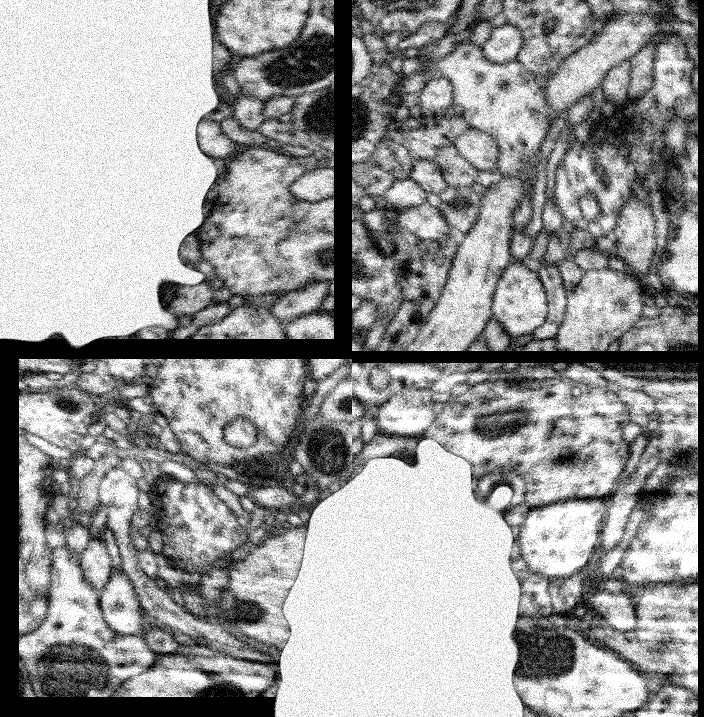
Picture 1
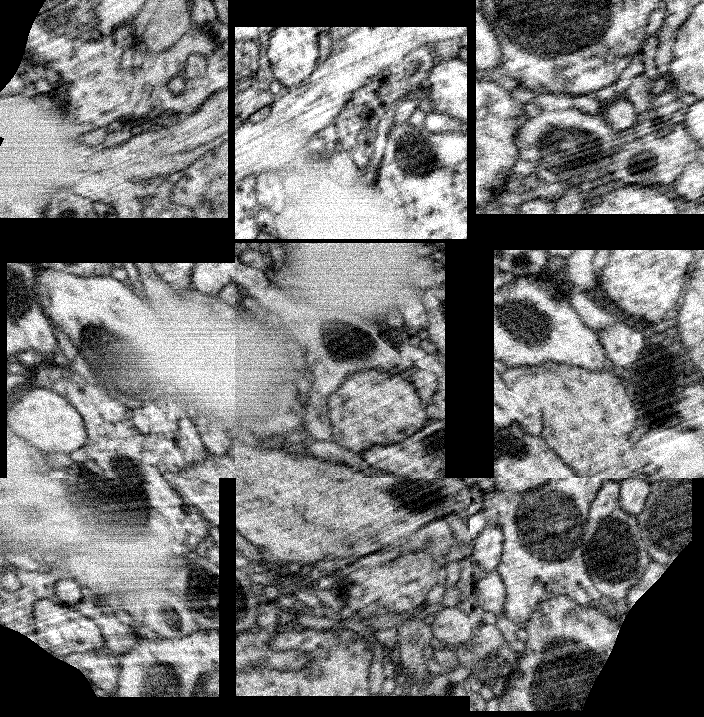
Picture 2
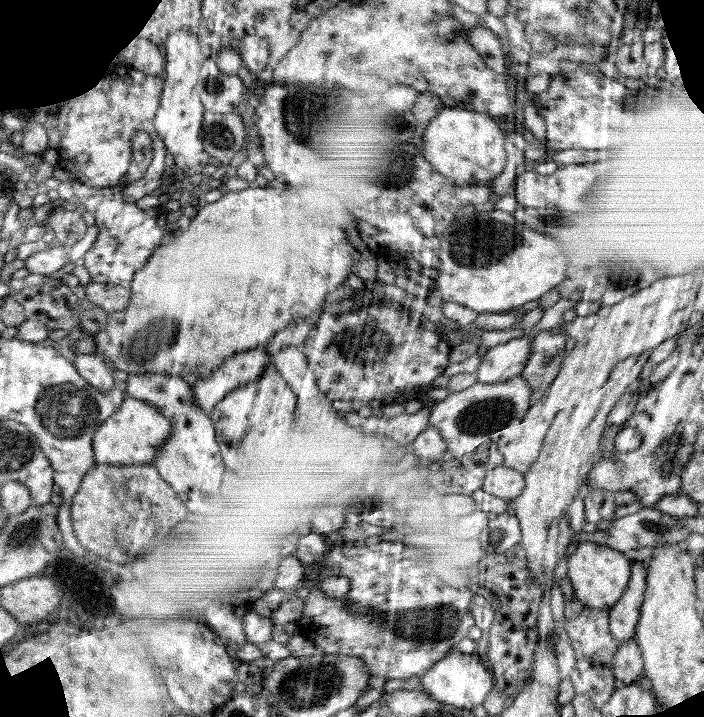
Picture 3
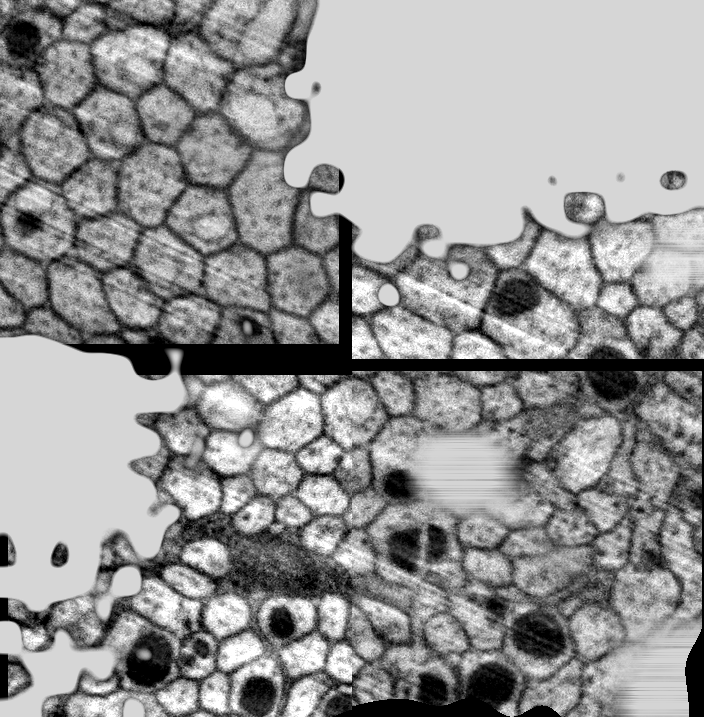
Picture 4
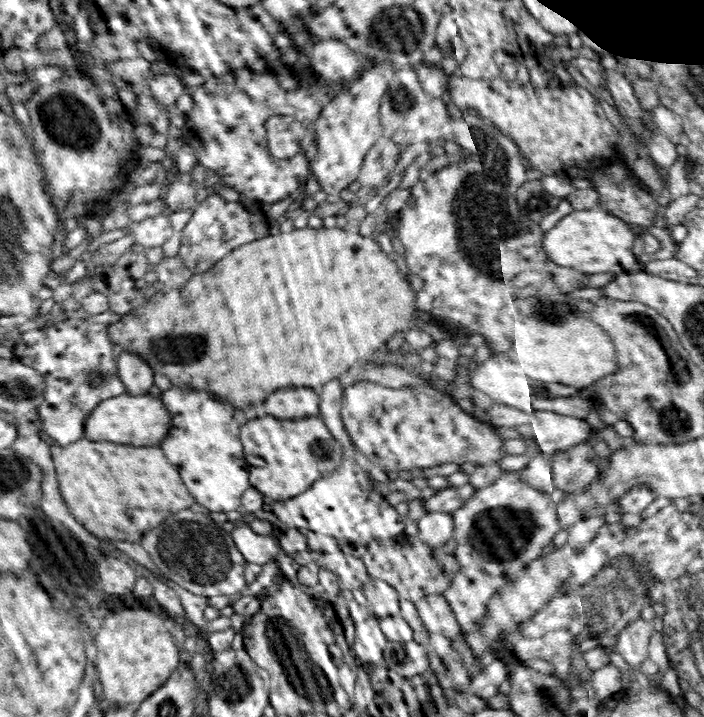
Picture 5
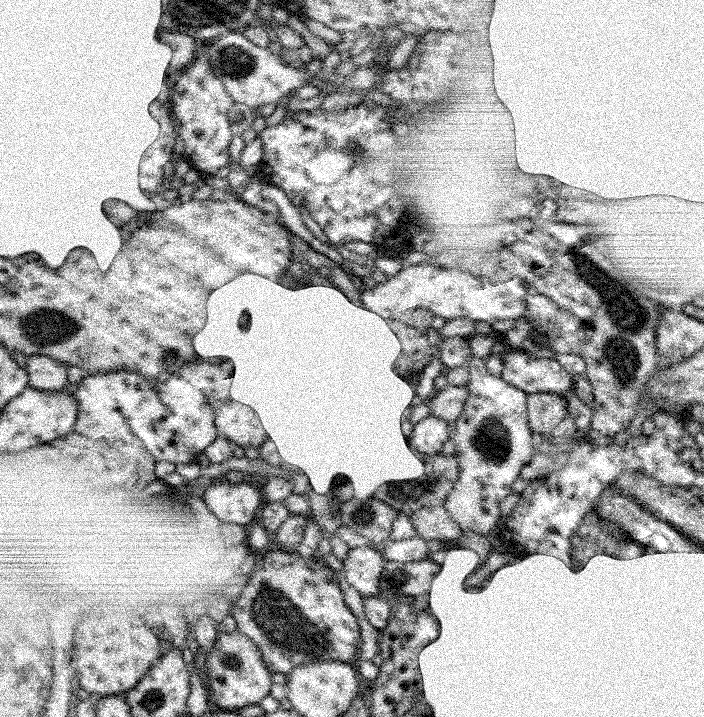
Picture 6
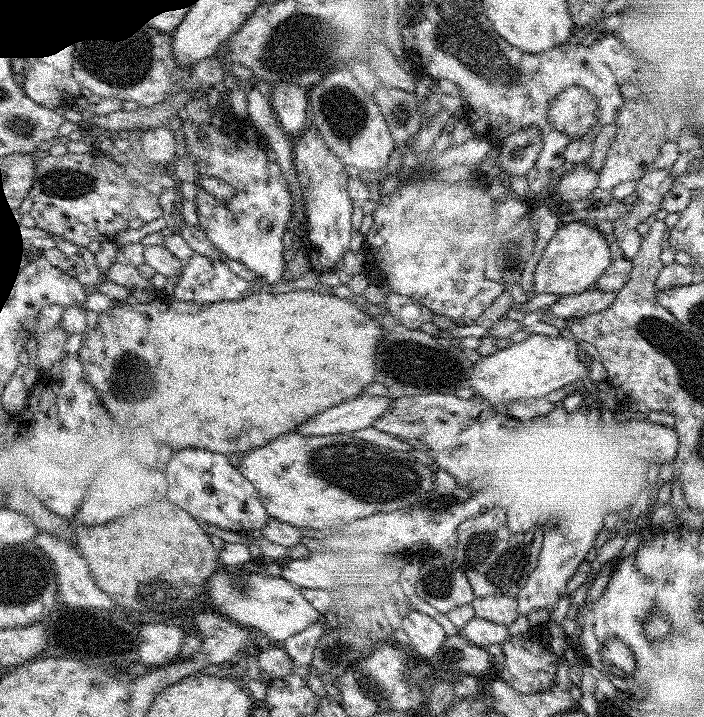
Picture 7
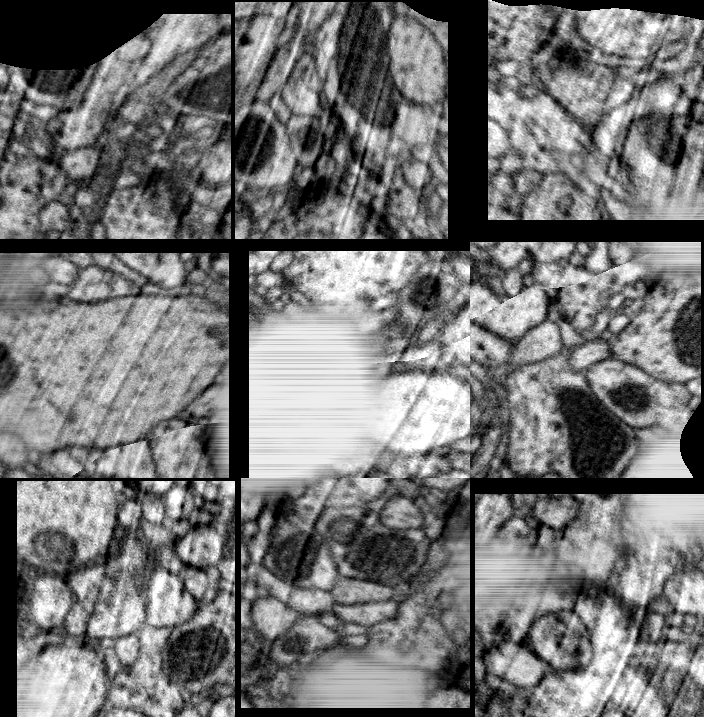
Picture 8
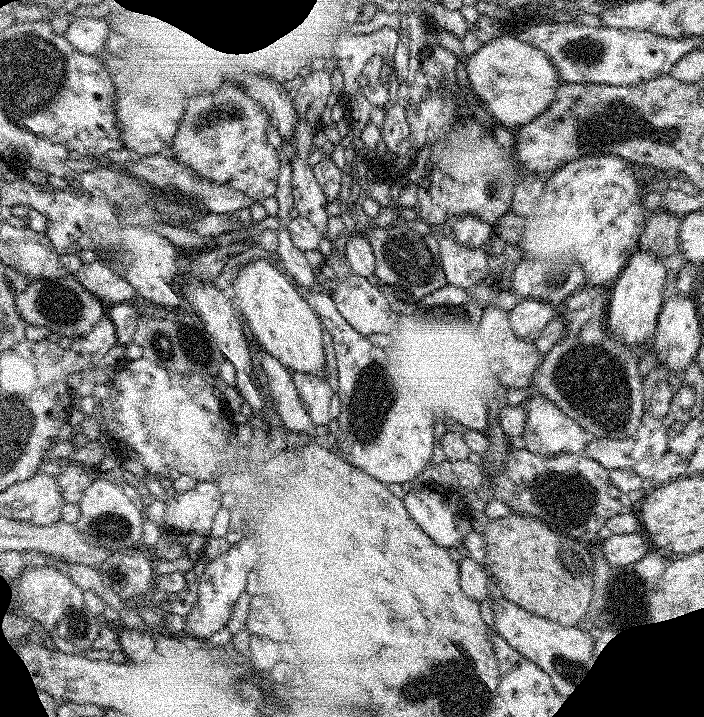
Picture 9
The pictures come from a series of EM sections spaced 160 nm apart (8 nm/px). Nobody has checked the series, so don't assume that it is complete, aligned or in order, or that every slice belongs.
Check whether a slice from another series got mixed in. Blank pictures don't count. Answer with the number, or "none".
4

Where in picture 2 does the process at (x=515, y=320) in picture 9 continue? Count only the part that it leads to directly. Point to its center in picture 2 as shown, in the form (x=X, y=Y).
(x=340, y=165)

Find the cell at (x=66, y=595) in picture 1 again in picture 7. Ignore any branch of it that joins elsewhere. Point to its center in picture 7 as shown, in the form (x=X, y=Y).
(x=61, y=446)

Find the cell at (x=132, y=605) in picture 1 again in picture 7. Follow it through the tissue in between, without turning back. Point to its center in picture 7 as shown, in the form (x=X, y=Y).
(x=145, y=448)

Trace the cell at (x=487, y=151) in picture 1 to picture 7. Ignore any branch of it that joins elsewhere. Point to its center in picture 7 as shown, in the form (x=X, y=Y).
(x=504, y=610)

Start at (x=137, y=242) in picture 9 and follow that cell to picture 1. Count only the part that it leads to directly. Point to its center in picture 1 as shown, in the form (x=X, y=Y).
(x=559, y=539)

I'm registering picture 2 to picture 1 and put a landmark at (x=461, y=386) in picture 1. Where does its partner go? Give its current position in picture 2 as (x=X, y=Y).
(x=35, y=558)

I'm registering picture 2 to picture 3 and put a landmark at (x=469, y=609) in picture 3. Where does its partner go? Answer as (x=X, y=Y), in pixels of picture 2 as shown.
(x=390, y=139)

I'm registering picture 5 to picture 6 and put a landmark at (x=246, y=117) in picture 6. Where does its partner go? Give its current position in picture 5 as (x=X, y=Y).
(x=386, y=158)

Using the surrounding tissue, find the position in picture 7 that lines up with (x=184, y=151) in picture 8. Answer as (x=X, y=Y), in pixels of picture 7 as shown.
(x=256, y=124)

